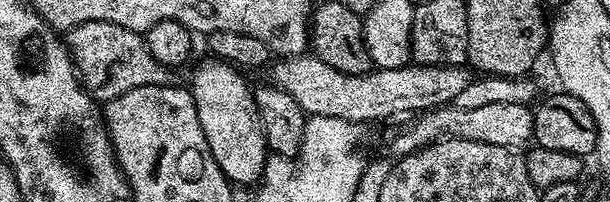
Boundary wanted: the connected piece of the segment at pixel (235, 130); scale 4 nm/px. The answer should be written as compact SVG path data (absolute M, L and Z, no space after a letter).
M213 57L207 60L195 69L188 89L196 101L196 117L200 117L200 129L204 129L208 149L212 149L216 165L220 165L231 184L257 184L266 167L268 148L251 84L246 84L242 76L245 74L232 64Z

